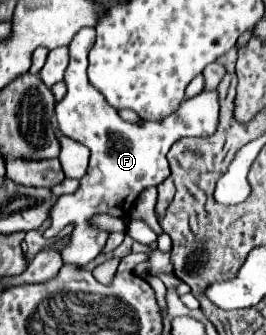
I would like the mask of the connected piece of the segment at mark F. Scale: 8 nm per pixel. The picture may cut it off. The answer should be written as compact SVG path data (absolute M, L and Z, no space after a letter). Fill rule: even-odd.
M86 27L76 33L70 43L70 65L66 69L66 97L56 105L58 129L62 135L86 145L90 149L90 167L88 173L80 179L80 187L72 195L62 195L56 199L56 205L50 213L51 226L44 233L46 239L55 239L62 227L73 223L74 229L70 241L60 249L64 263L86 267L94 261L108 239L108 231L90 225L94 215L114 215L126 217L132 209L136 197L152 185L160 185L168 175L170 167L166 161L166 153L182 137L210 137L218 129L218 91L202 89L196 97L180 103L174 115L160 121L140 121L126 123L120 119L114 107L106 103L100 91L96 91L86 75L88 53L94 45L96 31ZM76 228L76 229L75 229Z

